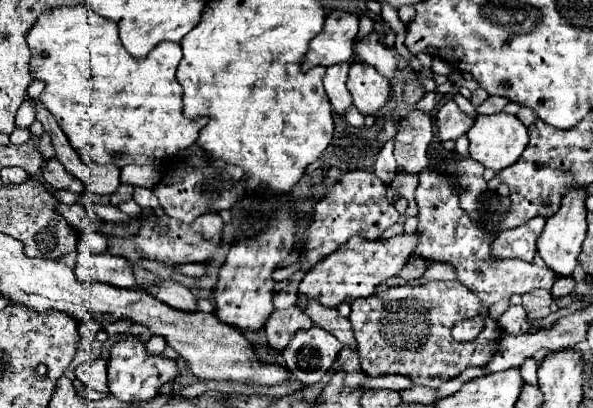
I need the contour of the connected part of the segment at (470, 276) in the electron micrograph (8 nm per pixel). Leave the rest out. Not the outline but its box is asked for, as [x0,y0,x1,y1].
[414,154,558,306]

